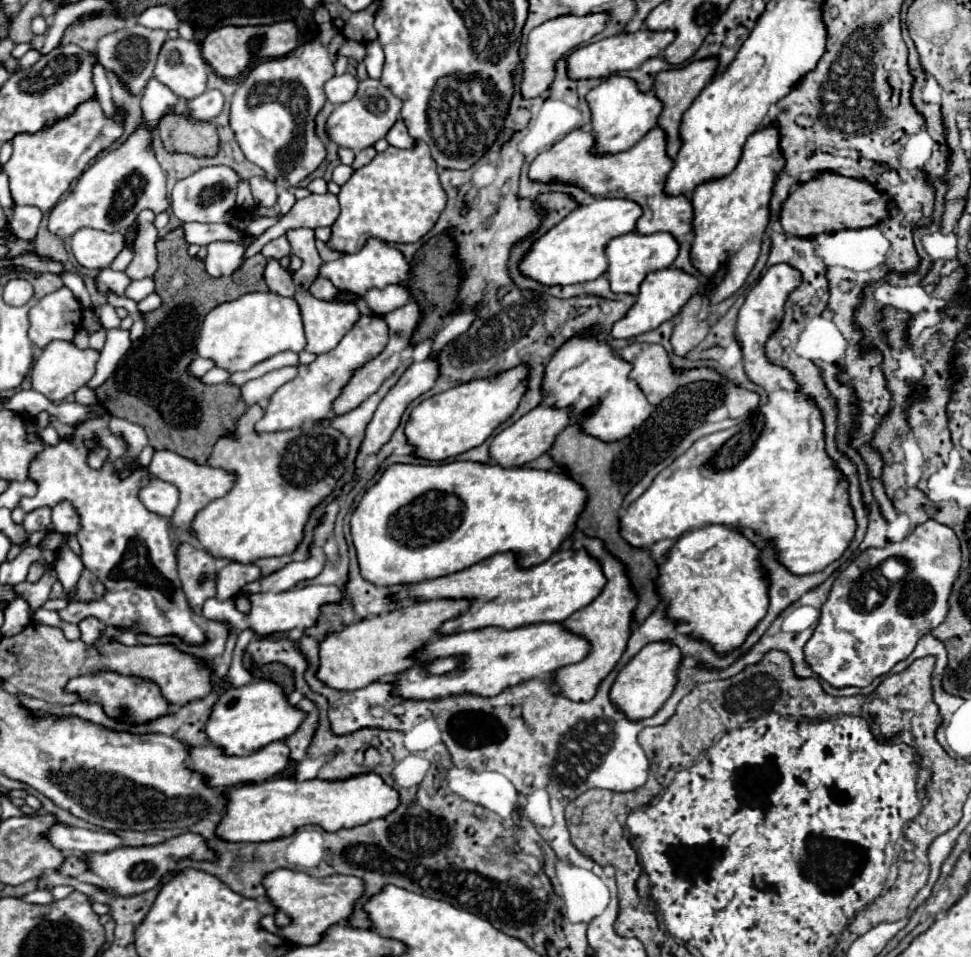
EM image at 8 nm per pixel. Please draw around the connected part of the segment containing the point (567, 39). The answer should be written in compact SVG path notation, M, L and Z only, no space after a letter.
M594 13L594 15L584 15L584 17L574 17L574 15L562 15L558 19L550 19L536 29L530 31L528 43L526 43L526 57L522 63L522 81L520 81L520 93L524 99L540 97L544 91L552 85L552 67L554 63L566 55L568 51L576 49L580 43L586 43L590 37L600 33L608 21L608 13Z

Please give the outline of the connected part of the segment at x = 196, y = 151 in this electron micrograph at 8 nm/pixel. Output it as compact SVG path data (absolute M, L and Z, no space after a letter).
M166 115L160 123L160 139L168 153L190 153L194 157L218 153L218 131L212 123L192 123L178 115Z

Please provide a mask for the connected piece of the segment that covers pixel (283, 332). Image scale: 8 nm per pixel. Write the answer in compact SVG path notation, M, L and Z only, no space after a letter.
M248 293L214 307L206 315L196 343L196 353L198 357L212 359L216 367L234 373L248 371L256 363L282 351L300 353L304 343L302 319L294 299L280 297L276 293Z

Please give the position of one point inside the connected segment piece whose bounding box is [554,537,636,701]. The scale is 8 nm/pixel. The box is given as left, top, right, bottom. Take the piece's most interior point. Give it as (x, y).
(605, 623)

